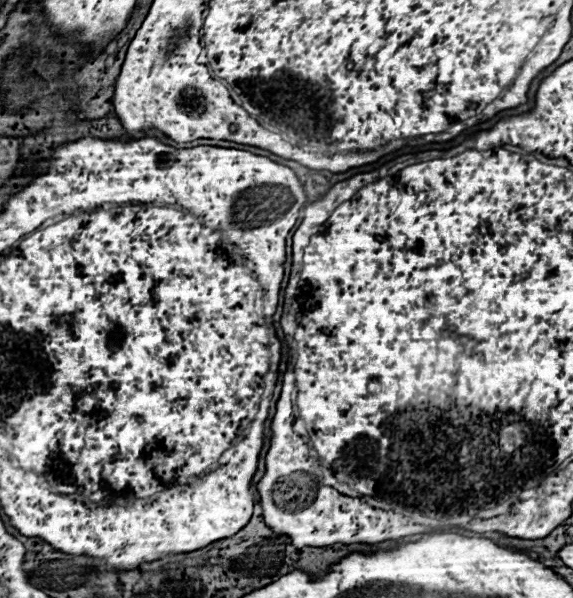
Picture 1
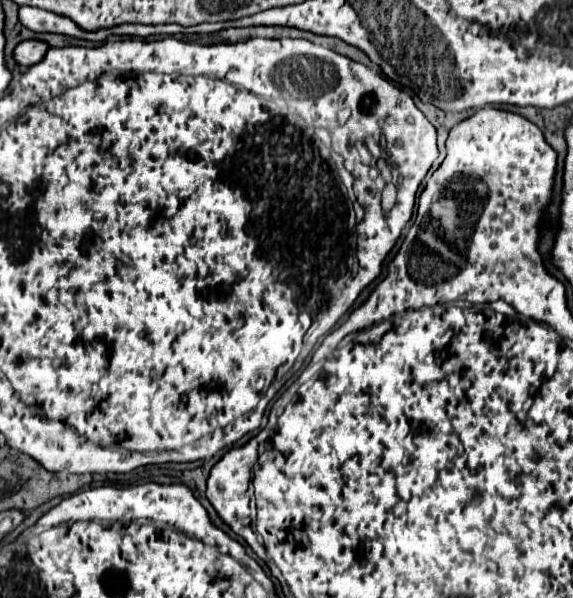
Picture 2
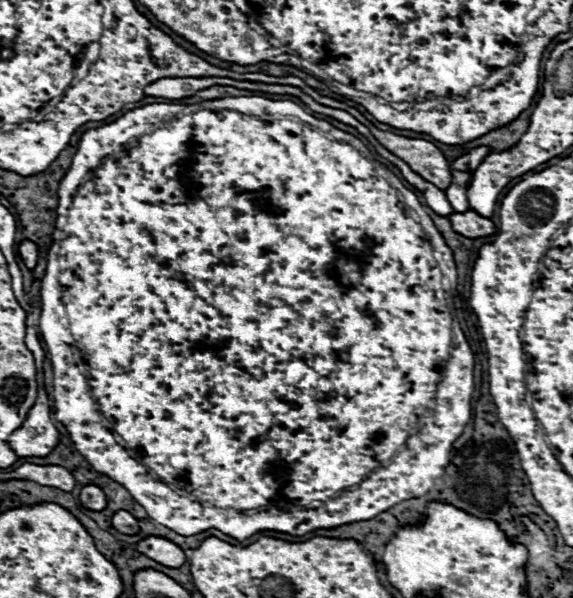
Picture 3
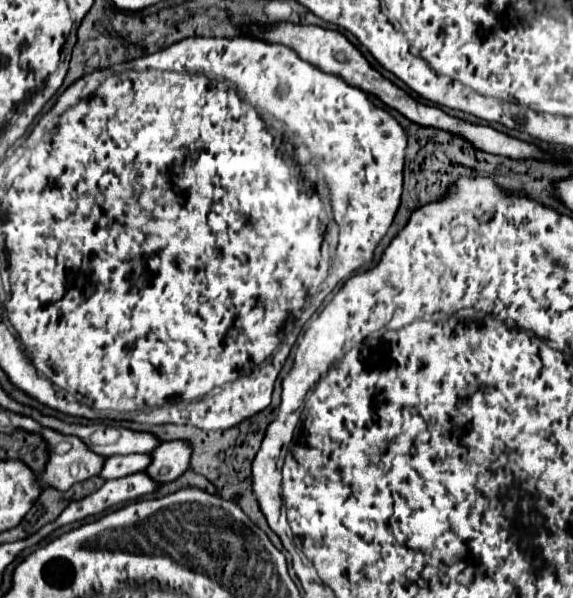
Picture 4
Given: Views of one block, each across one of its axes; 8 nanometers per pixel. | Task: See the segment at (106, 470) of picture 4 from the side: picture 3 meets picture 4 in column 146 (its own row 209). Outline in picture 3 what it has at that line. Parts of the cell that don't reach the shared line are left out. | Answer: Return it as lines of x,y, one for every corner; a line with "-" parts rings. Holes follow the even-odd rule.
452,180
452,184
444,190
446,192
446,198
448,202
454,206
454,212
460,212
460,210
468,210
468,198
466,198
466,188
460,186
456,180

